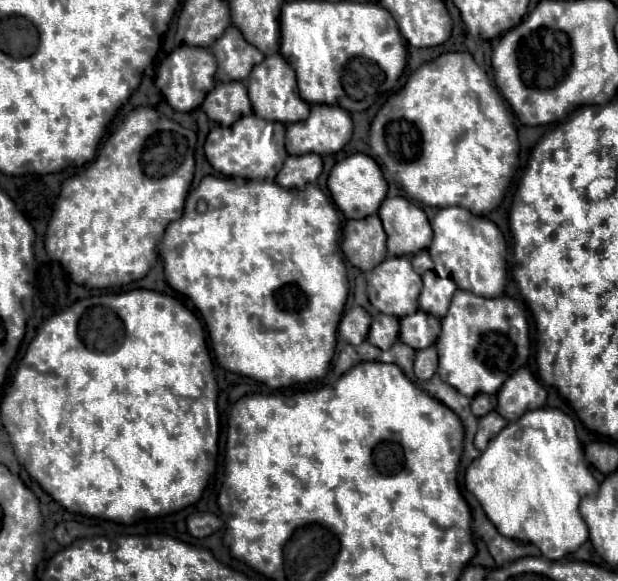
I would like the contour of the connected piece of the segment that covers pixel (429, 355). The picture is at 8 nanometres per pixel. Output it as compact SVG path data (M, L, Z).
M427 347L417 353L415 357L415 377L417 379L431 379L437 371L437 351L435 347Z

